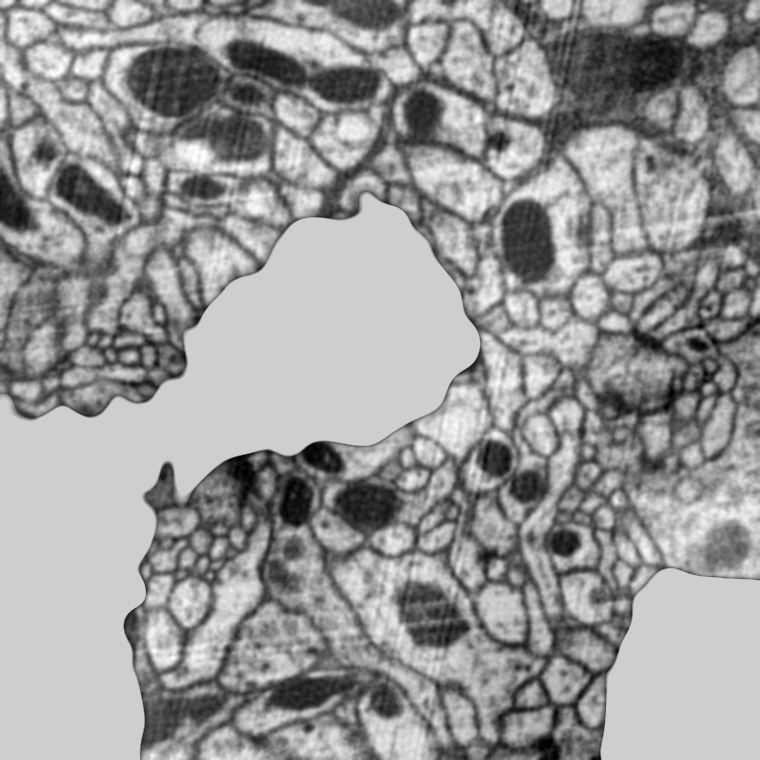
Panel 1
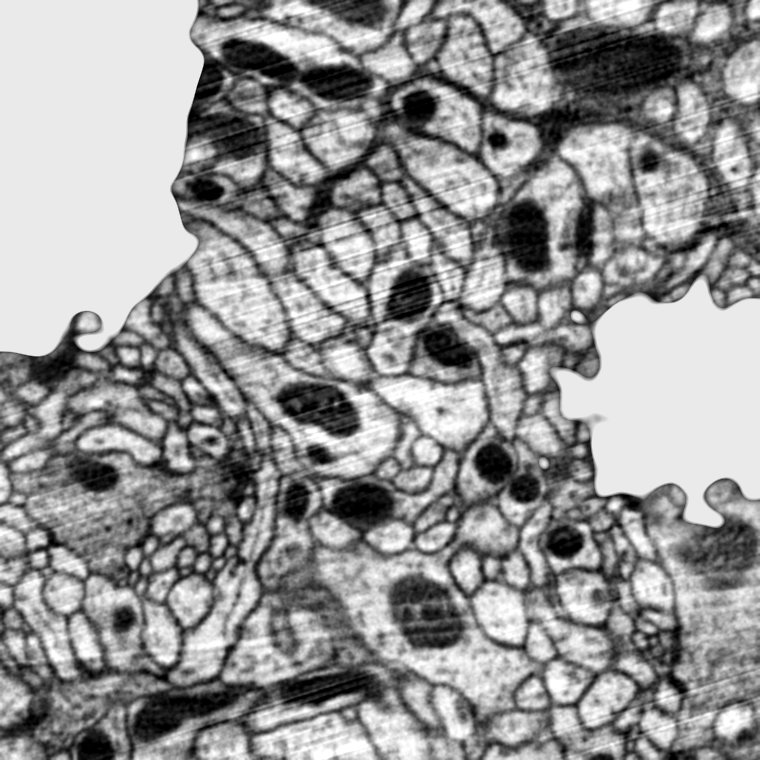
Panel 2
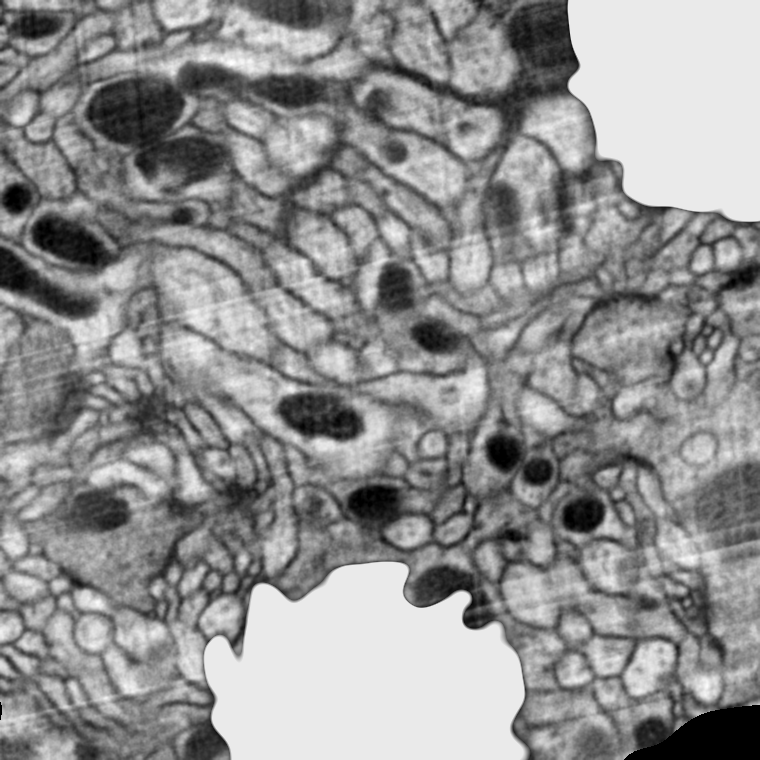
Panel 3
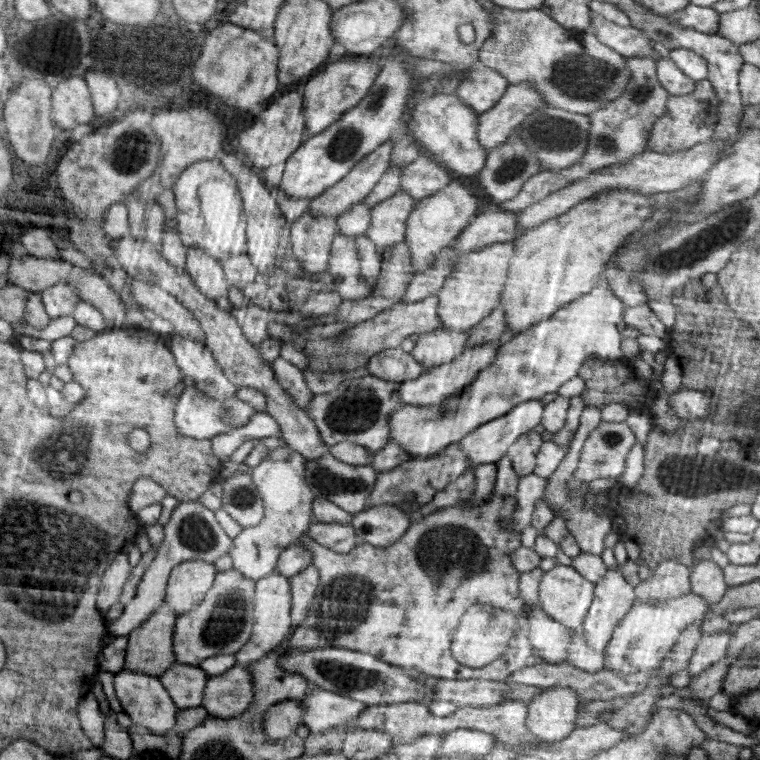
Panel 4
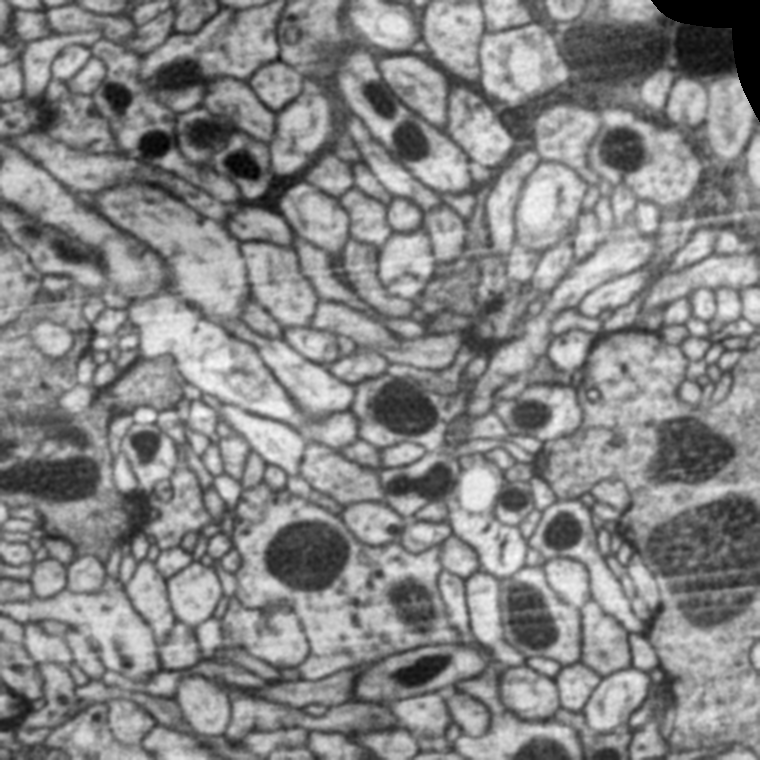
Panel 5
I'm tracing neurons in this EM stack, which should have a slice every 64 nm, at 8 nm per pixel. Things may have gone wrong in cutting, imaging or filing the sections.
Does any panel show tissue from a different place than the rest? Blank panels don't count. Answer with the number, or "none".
none

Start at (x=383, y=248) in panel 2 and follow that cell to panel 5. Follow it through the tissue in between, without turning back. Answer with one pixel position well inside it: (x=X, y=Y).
(x=369, y=226)

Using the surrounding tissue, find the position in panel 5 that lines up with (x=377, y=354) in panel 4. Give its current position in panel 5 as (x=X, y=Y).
(x=382, y=354)

